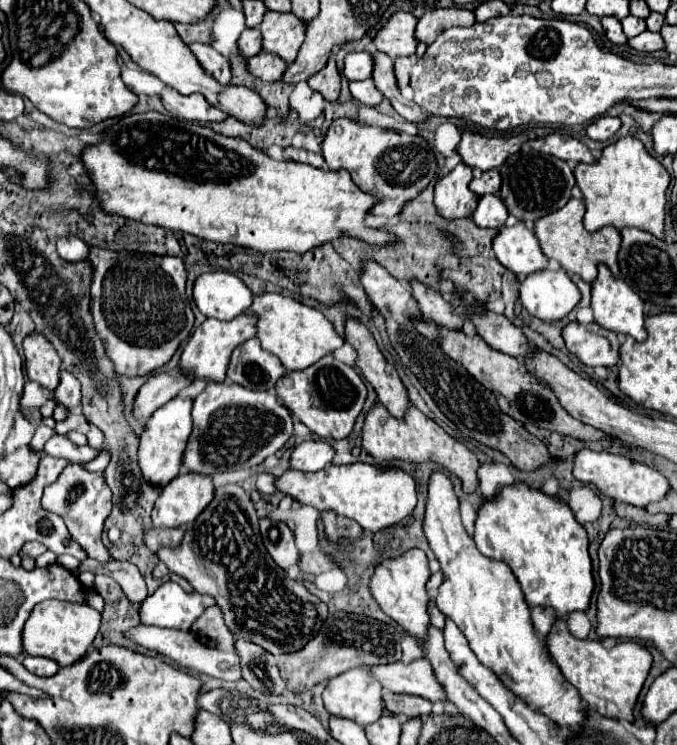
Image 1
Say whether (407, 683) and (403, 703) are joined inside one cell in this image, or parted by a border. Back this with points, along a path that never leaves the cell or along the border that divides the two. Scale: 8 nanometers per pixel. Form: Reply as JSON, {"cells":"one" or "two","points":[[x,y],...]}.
{"cells":"two","points":[[383,691],[394,692],[395,694],[410,694],[411,696],[420,696],[425,700],[430,700],[432,703],[436,705]]}

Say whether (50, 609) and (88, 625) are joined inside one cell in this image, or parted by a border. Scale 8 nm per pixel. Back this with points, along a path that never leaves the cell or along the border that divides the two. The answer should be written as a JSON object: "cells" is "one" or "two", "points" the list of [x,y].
{"cells":"one","points":[[58,626],[79,632]]}

